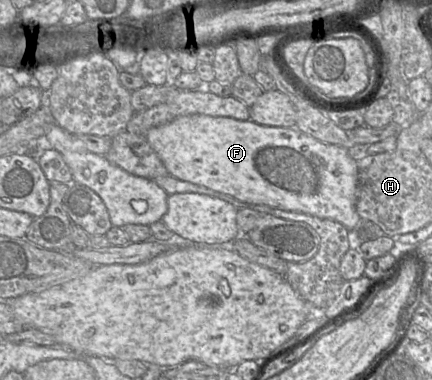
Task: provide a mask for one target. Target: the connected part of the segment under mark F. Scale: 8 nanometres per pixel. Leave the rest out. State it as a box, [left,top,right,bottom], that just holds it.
[145,114,361,231]

